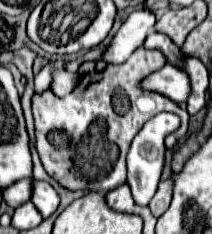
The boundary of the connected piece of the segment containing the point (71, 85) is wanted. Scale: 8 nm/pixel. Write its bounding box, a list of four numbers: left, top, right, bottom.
[50,70,80,98]

